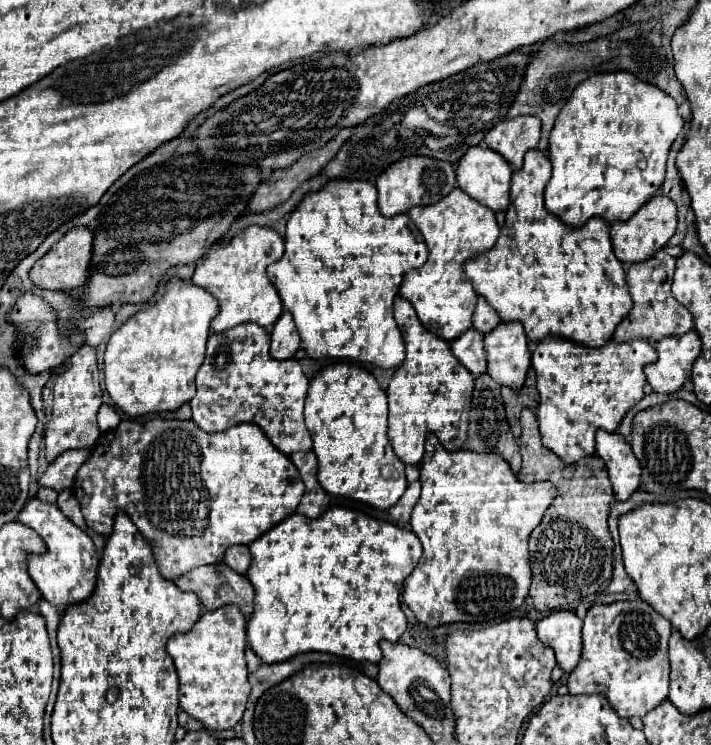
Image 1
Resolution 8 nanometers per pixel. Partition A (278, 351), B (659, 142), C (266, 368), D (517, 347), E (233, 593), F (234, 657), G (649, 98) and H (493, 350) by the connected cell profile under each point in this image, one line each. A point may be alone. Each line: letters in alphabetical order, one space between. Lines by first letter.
A
B G
C
D H
E
F

